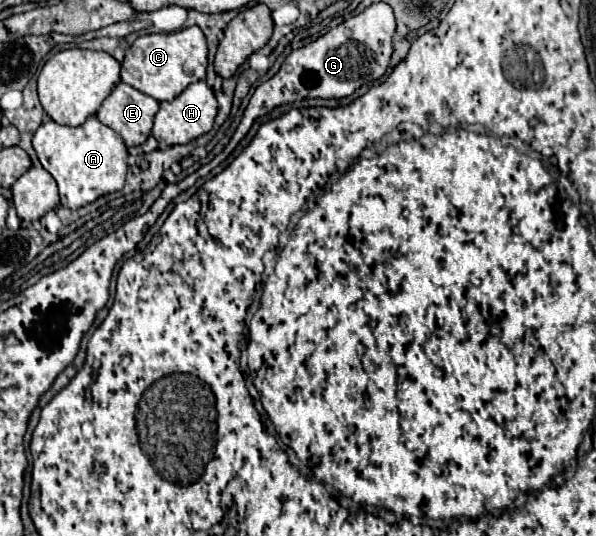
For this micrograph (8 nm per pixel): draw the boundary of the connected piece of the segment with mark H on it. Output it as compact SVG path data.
M205 80L189 84L173 102L161 102L161 108L155 116L153 136L157 140L165 140L169 146L173 144L187 144L213 128L213 120L217 116L217 100L213 90L207 86Z

